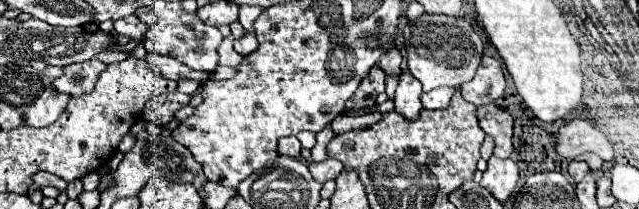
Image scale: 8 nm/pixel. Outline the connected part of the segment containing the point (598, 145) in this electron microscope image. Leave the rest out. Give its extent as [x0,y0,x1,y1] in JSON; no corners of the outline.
[555,119,613,163]

